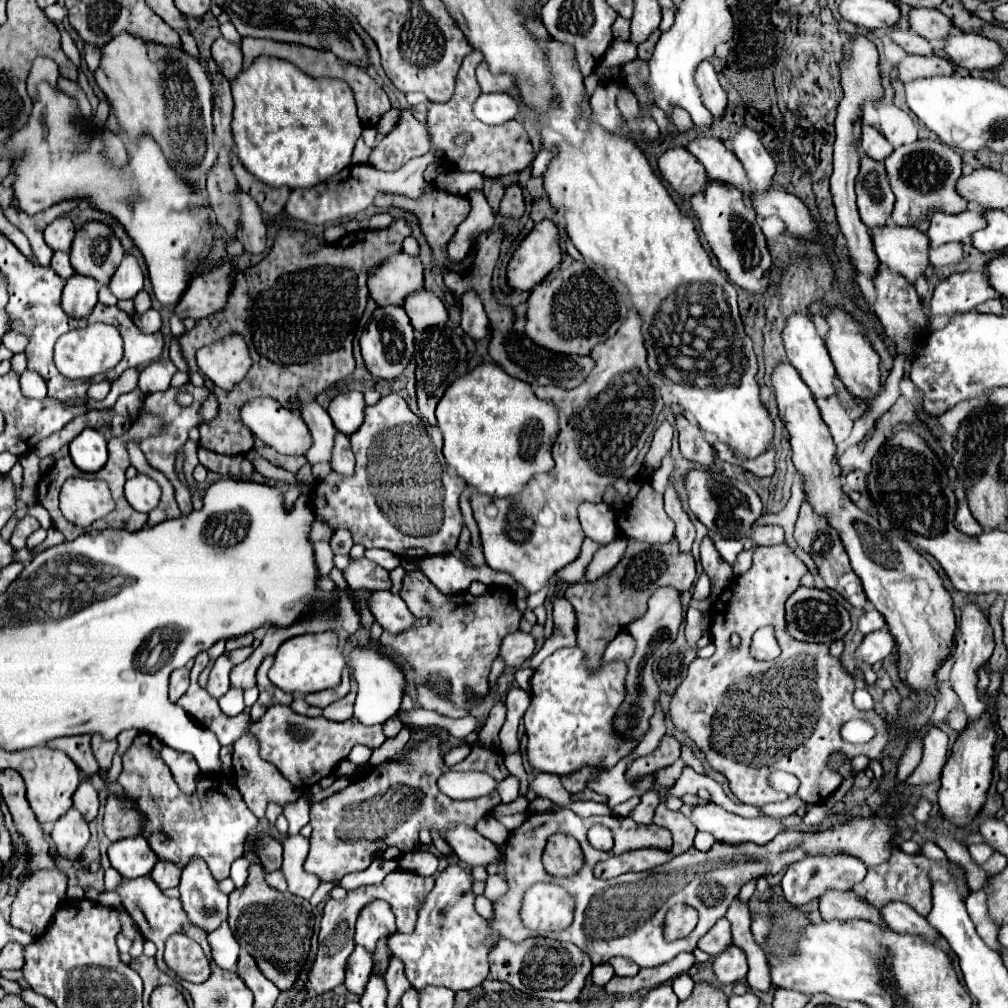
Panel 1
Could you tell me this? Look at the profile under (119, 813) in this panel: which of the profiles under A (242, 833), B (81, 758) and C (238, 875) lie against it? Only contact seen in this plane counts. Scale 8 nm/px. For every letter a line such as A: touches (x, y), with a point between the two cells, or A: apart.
A: touches (141, 819)
B: apart
C: apart

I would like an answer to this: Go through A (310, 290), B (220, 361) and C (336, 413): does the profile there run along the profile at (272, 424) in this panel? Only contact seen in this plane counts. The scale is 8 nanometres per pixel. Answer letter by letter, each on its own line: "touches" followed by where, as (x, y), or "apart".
A: touches (262, 396)
B: apart
C: apart

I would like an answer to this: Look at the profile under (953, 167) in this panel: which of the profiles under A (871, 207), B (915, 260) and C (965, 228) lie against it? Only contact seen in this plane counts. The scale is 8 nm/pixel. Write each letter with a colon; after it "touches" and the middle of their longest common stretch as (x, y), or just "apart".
A: touches (890, 188)
B: touches (904, 225)
C: touches (946, 213)

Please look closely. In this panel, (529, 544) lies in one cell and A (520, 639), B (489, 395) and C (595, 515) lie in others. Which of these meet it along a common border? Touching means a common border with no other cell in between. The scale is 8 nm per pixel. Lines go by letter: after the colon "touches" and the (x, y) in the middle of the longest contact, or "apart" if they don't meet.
A: apart
B: touches (550, 452)
C: touches (578, 514)

